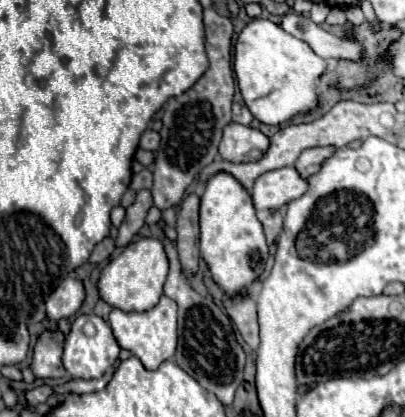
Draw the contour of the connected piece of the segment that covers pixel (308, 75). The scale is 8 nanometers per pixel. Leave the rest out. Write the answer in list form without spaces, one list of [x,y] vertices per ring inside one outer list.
[[[254,18],[240,32],[234,46],[234,72],[244,104],[256,120],[268,126],[280,126],[294,116],[306,116],[320,108],[318,86],[326,70],[326,60],[296,36],[284,32],[270,20]]]

